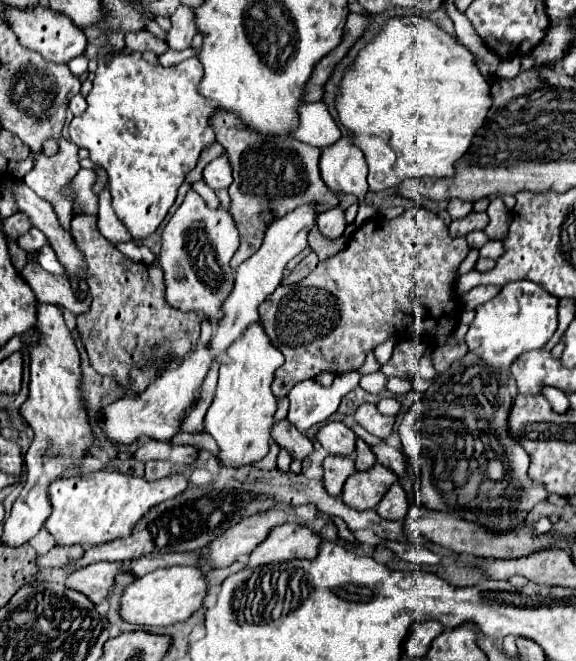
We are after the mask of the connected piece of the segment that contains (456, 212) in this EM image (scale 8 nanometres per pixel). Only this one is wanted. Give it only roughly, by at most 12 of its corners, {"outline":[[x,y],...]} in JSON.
{"outline":[[449,200],[451,218],[463,218],[473,210],[473,202]]}

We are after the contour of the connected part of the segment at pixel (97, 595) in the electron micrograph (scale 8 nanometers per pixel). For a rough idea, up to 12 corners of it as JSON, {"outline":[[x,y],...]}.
{"outline":[[97,562],[71,572],[65,586],[93,604],[107,598],[121,562]]}

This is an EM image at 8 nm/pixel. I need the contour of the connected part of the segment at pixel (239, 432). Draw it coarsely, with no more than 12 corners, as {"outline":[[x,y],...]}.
{"outline":[[259,322],[227,348],[205,414],[221,466],[267,456],[283,354]]}

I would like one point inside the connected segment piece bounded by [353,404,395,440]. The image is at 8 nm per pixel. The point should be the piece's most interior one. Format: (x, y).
(367, 415)

